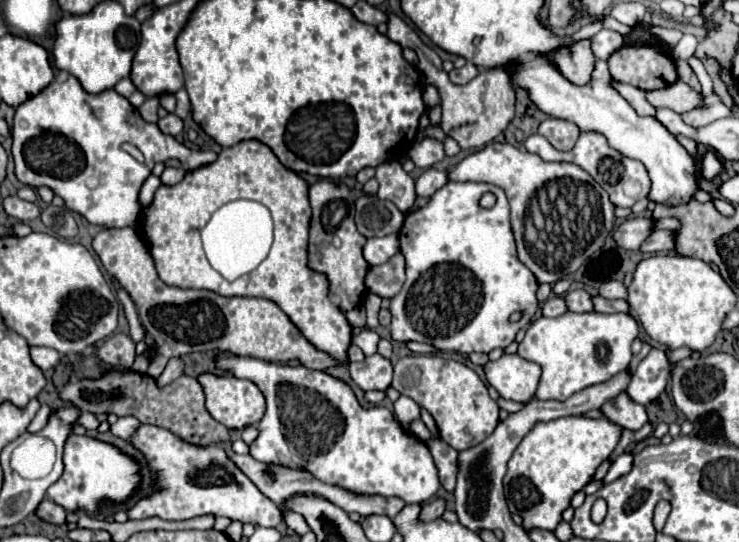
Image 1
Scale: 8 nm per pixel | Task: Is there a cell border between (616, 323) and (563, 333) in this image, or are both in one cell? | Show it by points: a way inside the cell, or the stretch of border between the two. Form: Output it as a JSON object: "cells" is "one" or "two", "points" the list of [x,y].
{"cells":"one","points":[[568,339]]}

